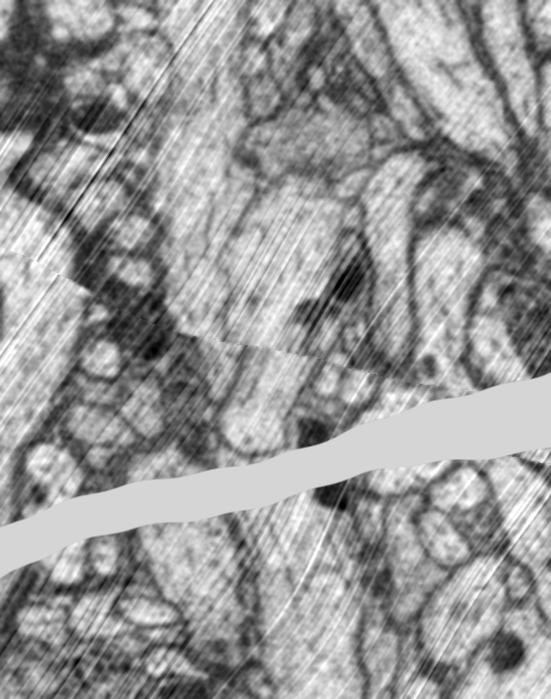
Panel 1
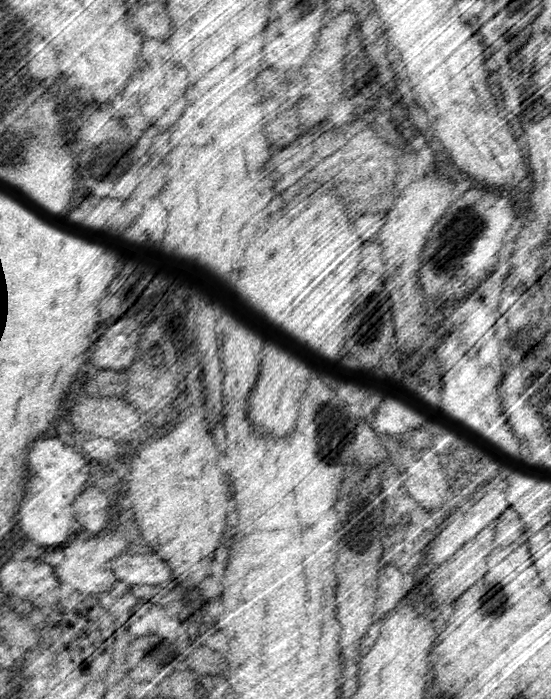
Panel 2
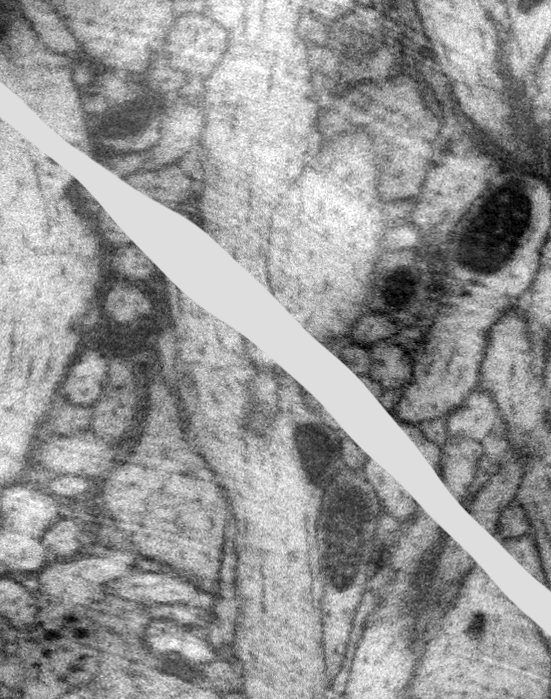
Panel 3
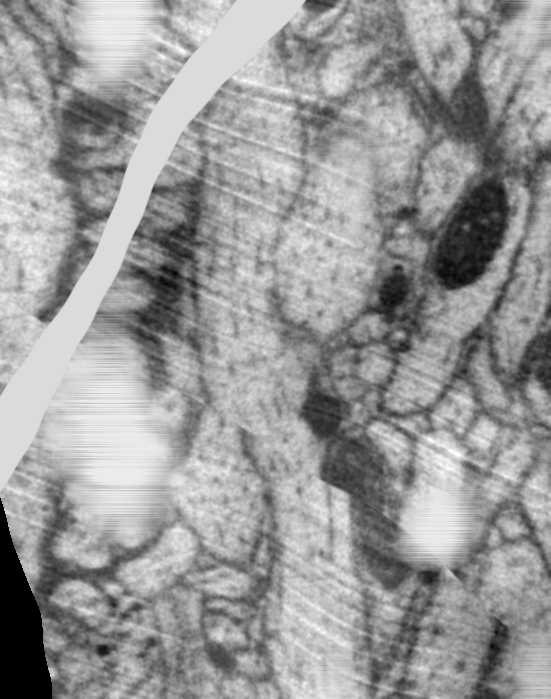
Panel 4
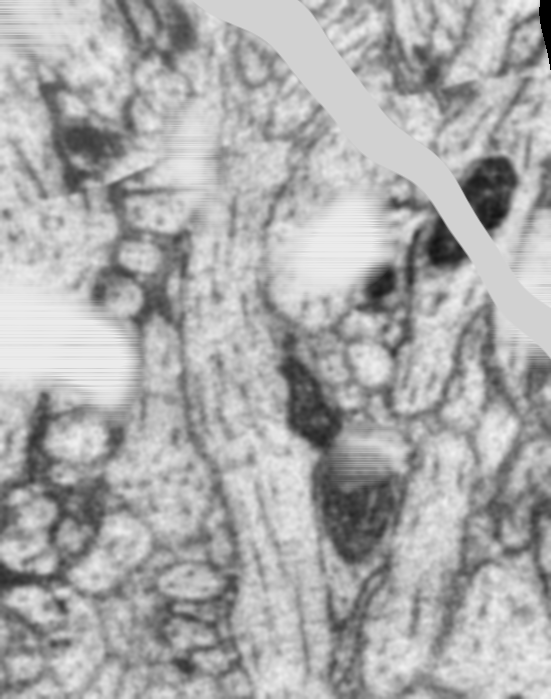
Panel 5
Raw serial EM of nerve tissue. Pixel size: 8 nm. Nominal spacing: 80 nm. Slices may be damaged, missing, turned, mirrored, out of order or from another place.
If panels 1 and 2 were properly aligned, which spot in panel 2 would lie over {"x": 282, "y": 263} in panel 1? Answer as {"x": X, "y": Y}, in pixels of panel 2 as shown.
{"x": 292, "y": 310}

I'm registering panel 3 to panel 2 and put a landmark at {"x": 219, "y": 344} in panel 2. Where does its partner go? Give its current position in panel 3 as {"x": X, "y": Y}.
{"x": 186, "y": 390}

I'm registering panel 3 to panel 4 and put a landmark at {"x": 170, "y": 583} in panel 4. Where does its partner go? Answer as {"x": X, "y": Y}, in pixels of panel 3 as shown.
{"x": 108, "y": 586}

